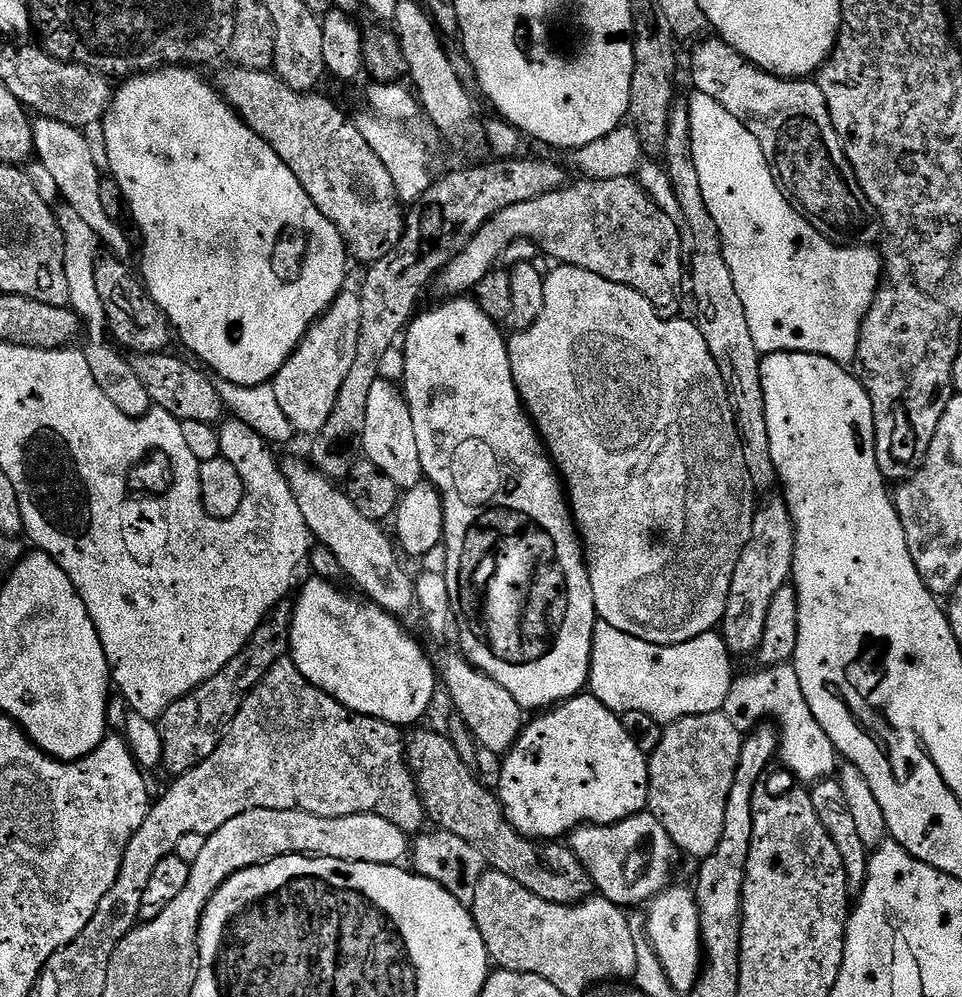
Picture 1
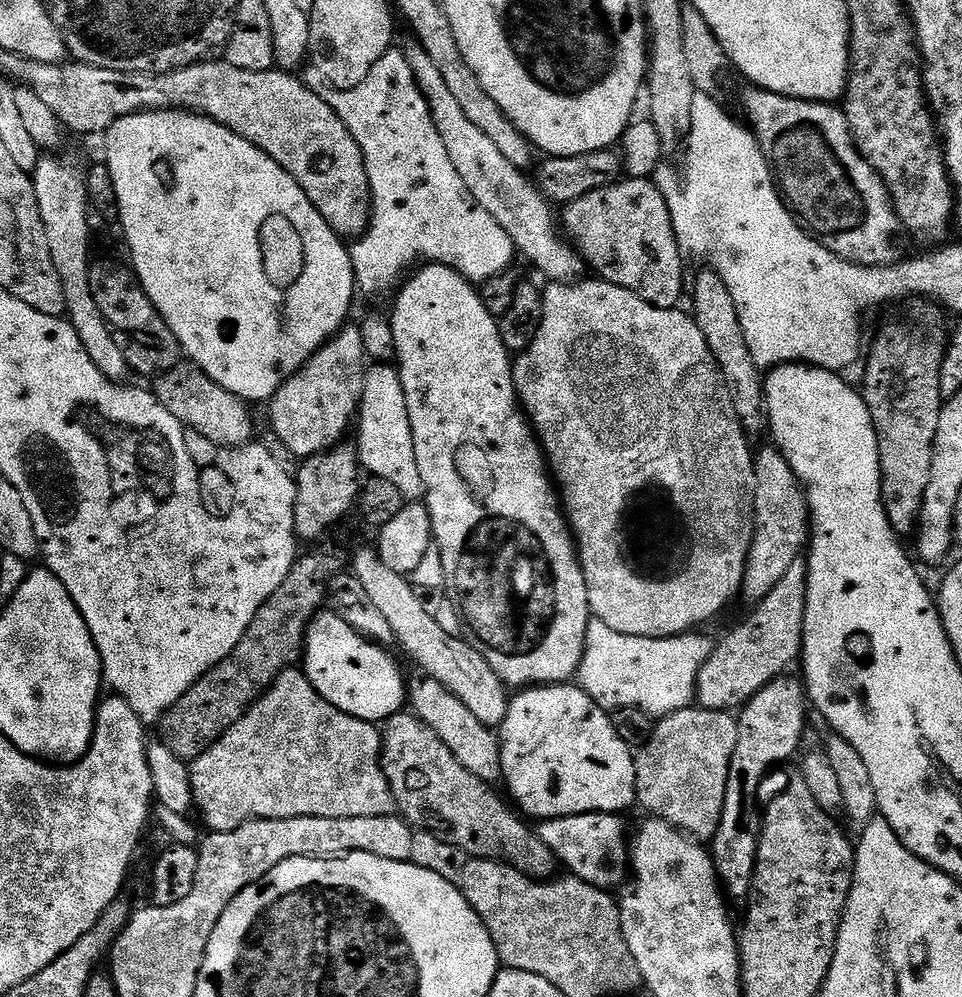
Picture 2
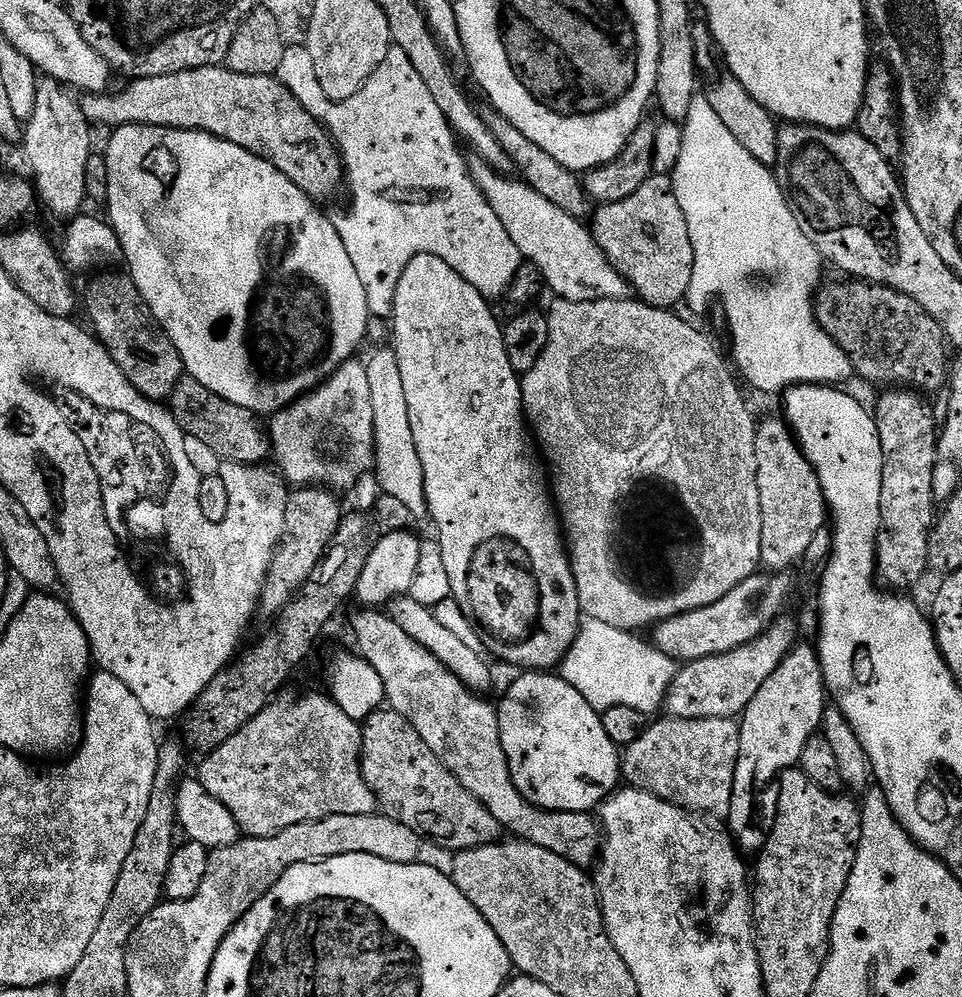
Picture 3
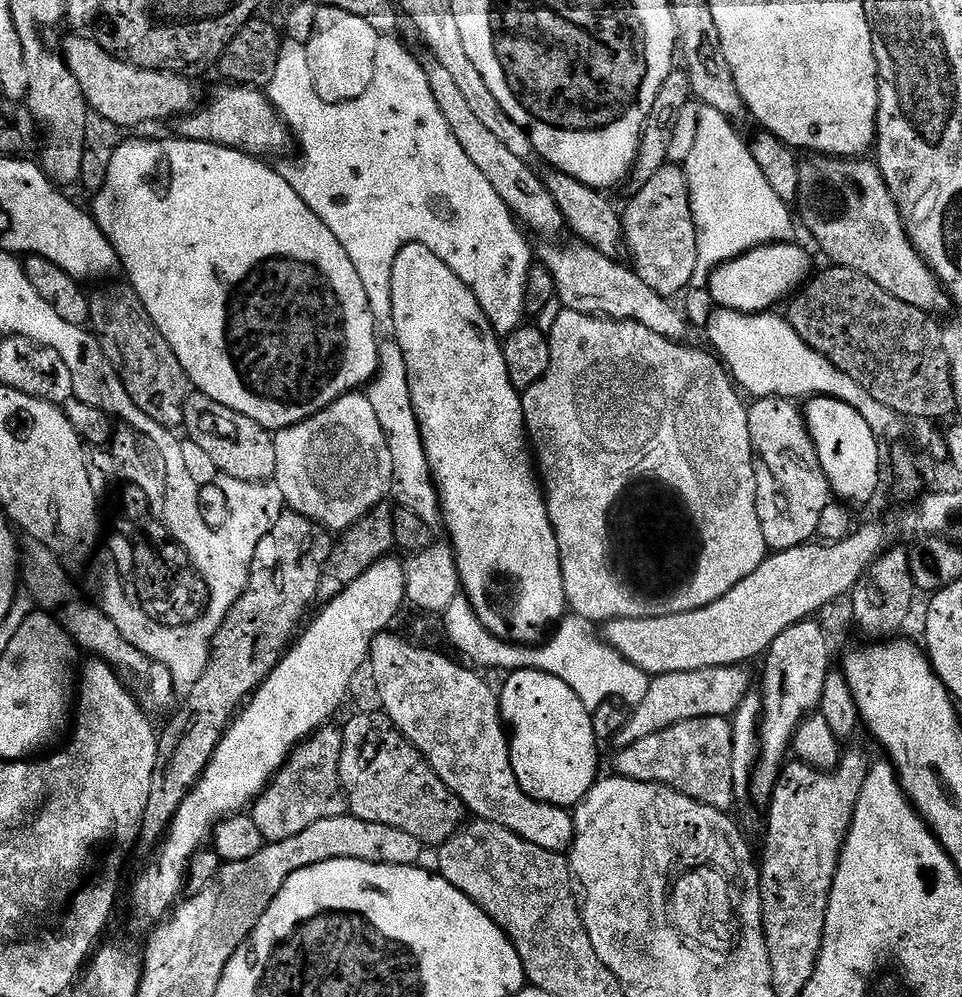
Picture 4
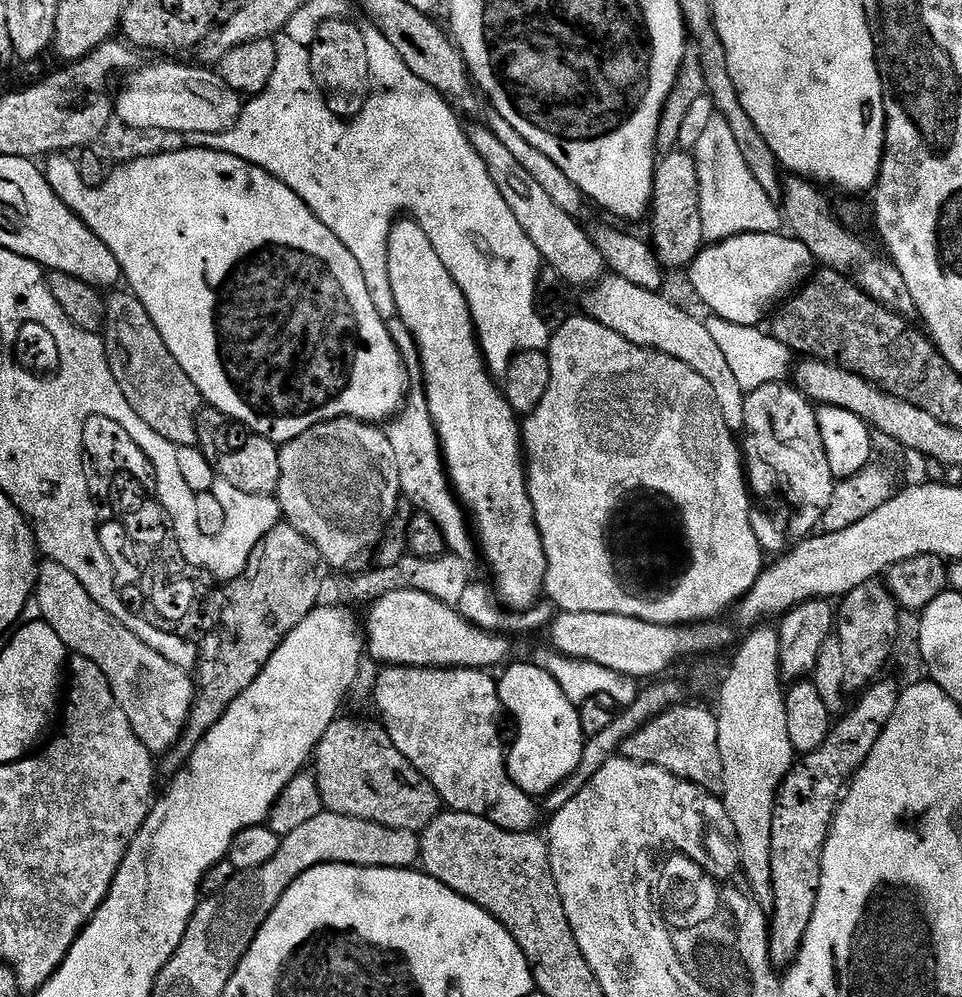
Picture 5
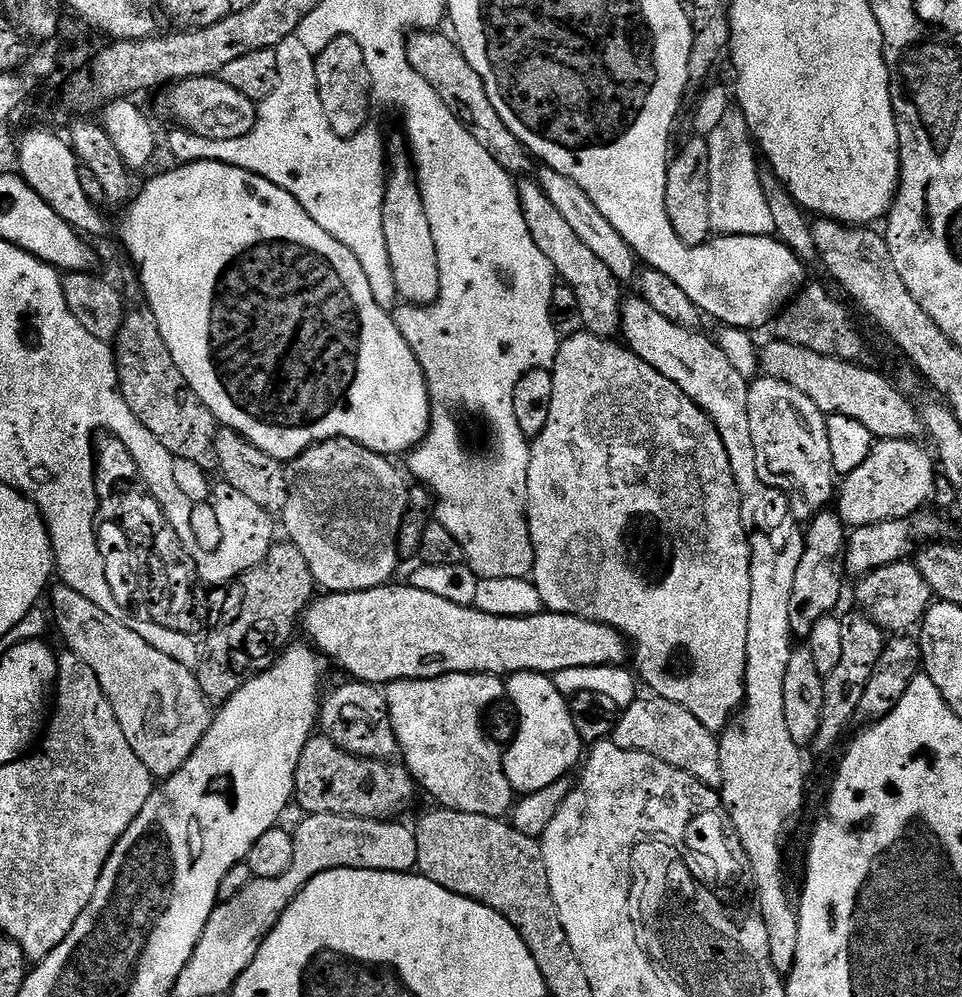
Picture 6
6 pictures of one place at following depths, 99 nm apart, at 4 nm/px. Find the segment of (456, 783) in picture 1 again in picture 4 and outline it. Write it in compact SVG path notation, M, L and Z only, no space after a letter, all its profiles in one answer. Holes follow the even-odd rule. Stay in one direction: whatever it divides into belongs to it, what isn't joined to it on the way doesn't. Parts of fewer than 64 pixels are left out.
M375 711L360 712L342 724L344 741L340 759L340 789L348 802L348 812L366 822L378 822L382 826L406 830L406 834L414 834L414 838L418 838L425 846L444 844L465 823L464 804L444 785L442 778L434 774L423 754L393 726L392 719L384 715L383 711Z

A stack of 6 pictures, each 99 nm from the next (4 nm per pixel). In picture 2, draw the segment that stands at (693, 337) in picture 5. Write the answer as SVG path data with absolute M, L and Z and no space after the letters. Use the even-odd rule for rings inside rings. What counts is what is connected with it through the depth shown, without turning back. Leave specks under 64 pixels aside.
M411 43L403 45L404 57L410 62L410 70L414 70L414 78L426 98L434 126L442 137L442 146L446 146L446 154L450 154L450 162L454 162L454 170L458 170L458 178L462 178L474 203L486 210L506 234L510 234L513 249L519 255L521 252L542 275L549 276L549 281L575 282L581 279L586 272L584 257L562 235L557 213L556 216L552 213L553 205L541 194L539 187L533 181L531 184L524 177L527 175L514 166L514 162L498 151L492 139L486 138L478 126L471 124L452 91L446 90L446 82L430 54L420 43Z

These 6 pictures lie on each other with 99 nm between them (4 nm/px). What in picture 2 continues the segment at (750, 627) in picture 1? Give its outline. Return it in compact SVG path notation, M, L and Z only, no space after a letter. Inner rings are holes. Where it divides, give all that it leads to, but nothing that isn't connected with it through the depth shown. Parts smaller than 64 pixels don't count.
M769 446L755 453L756 489L754 490L754 538L748 551L748 561L744 571L743 599L758 602L778 586L786 570L794 561L801 559L810 539L810 517L808 498L804 495L804 485L794 474L790 462L779 448Z

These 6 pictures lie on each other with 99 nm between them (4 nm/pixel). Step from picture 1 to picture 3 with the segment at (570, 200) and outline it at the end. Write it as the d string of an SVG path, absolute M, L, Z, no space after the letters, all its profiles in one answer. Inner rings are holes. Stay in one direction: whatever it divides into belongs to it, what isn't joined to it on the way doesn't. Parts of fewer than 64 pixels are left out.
M654 174L649 180L642 182L638 194L622 198L622 202L599 205L590 216L590 231L596 245L603 250L610 266L618 274L622 274L622 278L626 278L629 289L634 290L635 295L651 308L675 309L675 304L679 300L681 303L687 297L690 290L690 274L694 274L694 248L690 246L686 216L682 214L682 206L678 206L674 188L675 183L668 176Z

